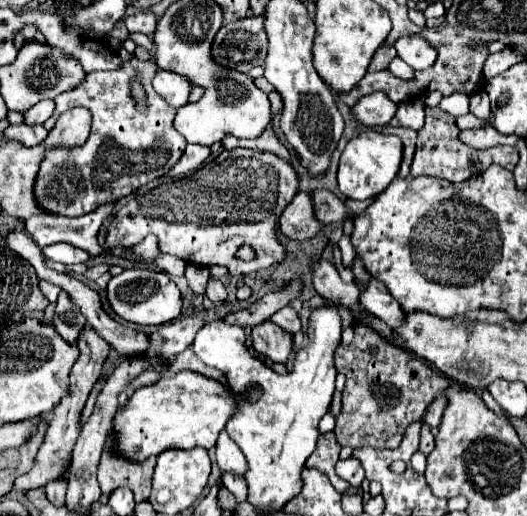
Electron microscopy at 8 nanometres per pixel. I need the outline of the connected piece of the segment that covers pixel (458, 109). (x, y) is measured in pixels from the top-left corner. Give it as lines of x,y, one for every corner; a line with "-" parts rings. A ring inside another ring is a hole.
455,93
449,97
443,97
439,107
443,111
449,111
449,115
457,117
457,115
467,115
469,113
469,97
463,93

